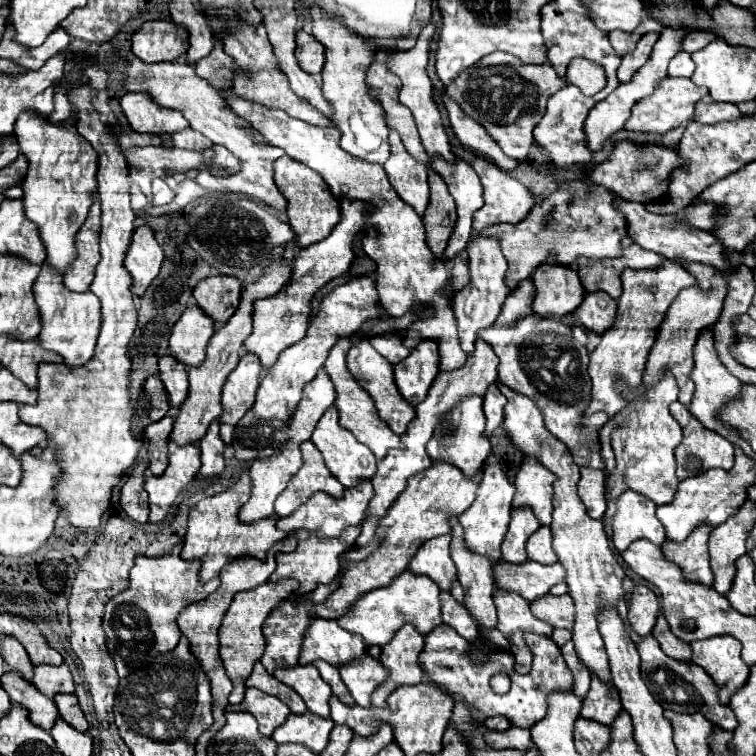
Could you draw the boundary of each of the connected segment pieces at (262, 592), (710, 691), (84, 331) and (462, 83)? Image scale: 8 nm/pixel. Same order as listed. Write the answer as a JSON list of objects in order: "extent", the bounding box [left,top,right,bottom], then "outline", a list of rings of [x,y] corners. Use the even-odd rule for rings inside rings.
[{"extent":[219,579,297,703],"outline":[[[283,579],[281,583],[263,583],[261,587],[255,587],[251,591],[241,591],[235,595],[229,611],[223,617],[221,629],[219,629],[219,641],[221,641],[221,659],[227,669],[229,679],[233,681],[233,691],[229,695],[229,703],[241,703],[245,695],[245,679],[251,675],[253,665],[261,659],[265,649],[265,637],[263,637],[263,623],[271,609],[279,605],[283,599],[293,595],[297,591],[297,583],[293,579]]]},{"extent":[637,635,737,731],"outline":[[[645,635],[641,637],[641,641],[637,643],[637,651],[641,655],[641,673],[645,675],[645,681],[647,681],[647,687],[651,691],[651,695],[665,707],[665,709],[673,709],[677,713],[695,713],[695,711],[703,711],[705,717],[727,729],[727,731],[733,731],[737,727],[737,719],[735,719],[735,713],[731,711],[731,707],[723,707],[719,703],[719,697],[717,697],[717,687],[715,683],[711,681],[711,677],[699,667],[695,665],[693,661],[689,663],[677,663],[677,659],[669,659],[659,643],[651,637],[651,635]]]},{"extent":[33,263,101,367],"outline":[[[45,263],[41,265],[41,273],[35,281],[33,291],[43,323],[39,345],[59,353],[67,365],[77,367],[87,363],[93,357],[97,335],[101,329],[101,301],[97,299],[97,295],[93,295],[93,291],[85,291],[85,293],[69,291],[63,285],[63,275],[57,275],[57,271],[49,271]]]},{"extent":[445,53,567,161],"outline":[[[491,53],[473,67],[465,69],[453,83],[445,87],[445,93],[459,103],[465,115],[485,125],[489,135],[497,139],[497,145],[503,147],[505,155],[517,161],[527,161],[533,145],[533,127],[541,121],[541,115],[545,115],[547,97],[567,83],[555,71],[551,71],[549,65],[551,63],[525,65],[517,57],[509,57],[507,61],[505,53]],[[517,79],[521,79],[521,85]]]}]

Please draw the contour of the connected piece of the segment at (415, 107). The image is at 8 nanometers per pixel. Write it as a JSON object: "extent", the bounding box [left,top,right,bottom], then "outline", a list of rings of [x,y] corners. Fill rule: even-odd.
{"extent":[385,25,455,163],"outline":[[[427,25],[419,37],[417,37],[417,43],[415,47],[407,49],[407,51],[391,51],[391,49],[385,49],[385,63],[387,67],[401,77],[403,81],[403,87],[401,87],[401,93],[399,93],[399,101],[411,109],[413,117],[415,117],[415,123],[417,123],[417,129],[419,129],[419,135],[421,135],[421,143],[425,145],[429,157],[443,157],[445,161],[453,163],[455,161],[455,155],[451,151],[451,145],[449,145],[449,137],[445,133],[445,127],[443,127],[443,121],[441,121],[441,113],[439,113],[439,107],[437,103],[433,101],[433,83],[427,75],[427,61],[429,61],[429,43],[433,39],[433,33],[435,33],[435,25]]]}

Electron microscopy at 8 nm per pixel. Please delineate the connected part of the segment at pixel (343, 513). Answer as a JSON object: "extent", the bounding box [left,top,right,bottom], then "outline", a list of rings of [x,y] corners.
{"extent":[277,479,373,537],"outline":[[[365,479],[365,483],[357,483],[357,487],[349,487],[349,491],[344,491],[341,499],[333,499],[331,495],[325,495],[325,493],[313,493],[307,503],[303,503],[297,511],[293,511],[293,515],[283,517],[277,523],[277,527],[283,529],[285,533],[305,527],[305,529],[311,529],[311,531],[321,533],[325,537],[339,537],[345,527],[361,523],[371,497],[373,497],[373,485],[369,479]]]}

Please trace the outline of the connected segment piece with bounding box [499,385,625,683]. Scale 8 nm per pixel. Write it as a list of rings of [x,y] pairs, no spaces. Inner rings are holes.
[[[499,385],[499,389],[507,397],[505,405],[505,429],[509,431],[511,443],[525,455],[525,457],[537,457],[549,471],[557,475],[557,481],[553,485],[555,497],[553,497],[553,551],[559,557],[559,563],[565,567],[565,581],[569,585],[569,595],[575,603],[575,625],[573,625],[573,643],[577,649],[579,659],[587,665],[591,673],[595,673],[601,681],[611,681],[609,665],[607,665],[607,655],[605,655],[605,645],[599,633],[599,623],[597,623],[597,613],[601,607],[615,607],[619,597],[623,595],[621,581],[625,577],[623,567],[619,565],[617,557],[613,555],[609,547],[609,539],[603,527],[603,521],[591,519],[577,495],[577,483],[581,479],[579,467],[575,465],[569,449],[565,443],[561,443],[555,435],[549,435],[545,429],[541,411],[533,405],[531,399],[525,395],[513,393],[509,387]]]

